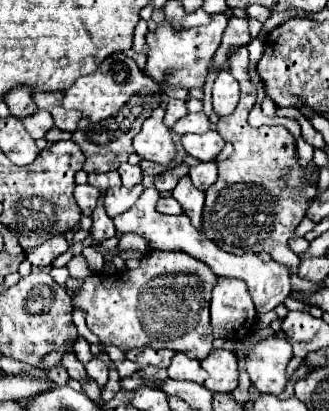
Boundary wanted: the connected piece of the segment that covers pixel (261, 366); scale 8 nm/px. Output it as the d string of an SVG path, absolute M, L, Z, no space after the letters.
M267 337L247 353L245 369L251 377L253 387L259 393L281 395L289 377L287 363L293 357L293 347L281 337Z

